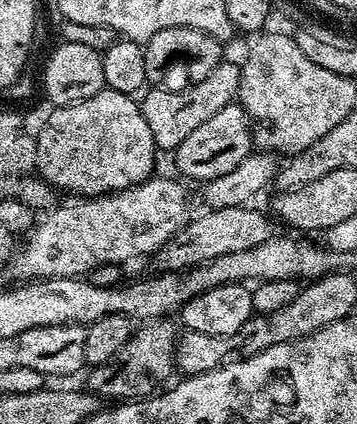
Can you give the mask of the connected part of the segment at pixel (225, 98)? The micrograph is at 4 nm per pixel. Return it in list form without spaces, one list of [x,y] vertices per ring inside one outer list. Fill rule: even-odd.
[[[223,61],[216,69],[212,69],[212,73],[208,73],[208,77],[191,82],[189,84],[191,87],[186,87],[183,91],[151,86],[141,96],[140,106],[144,113],[144,121],[148,121],[148,129],[152,133],[155,148],[159,152],[174,152],[199,125],[204,125],[204,121],[210,120],[219,109],[224,109],[224,105],[235,102],[241,77],[242,69],[237,62]]]

